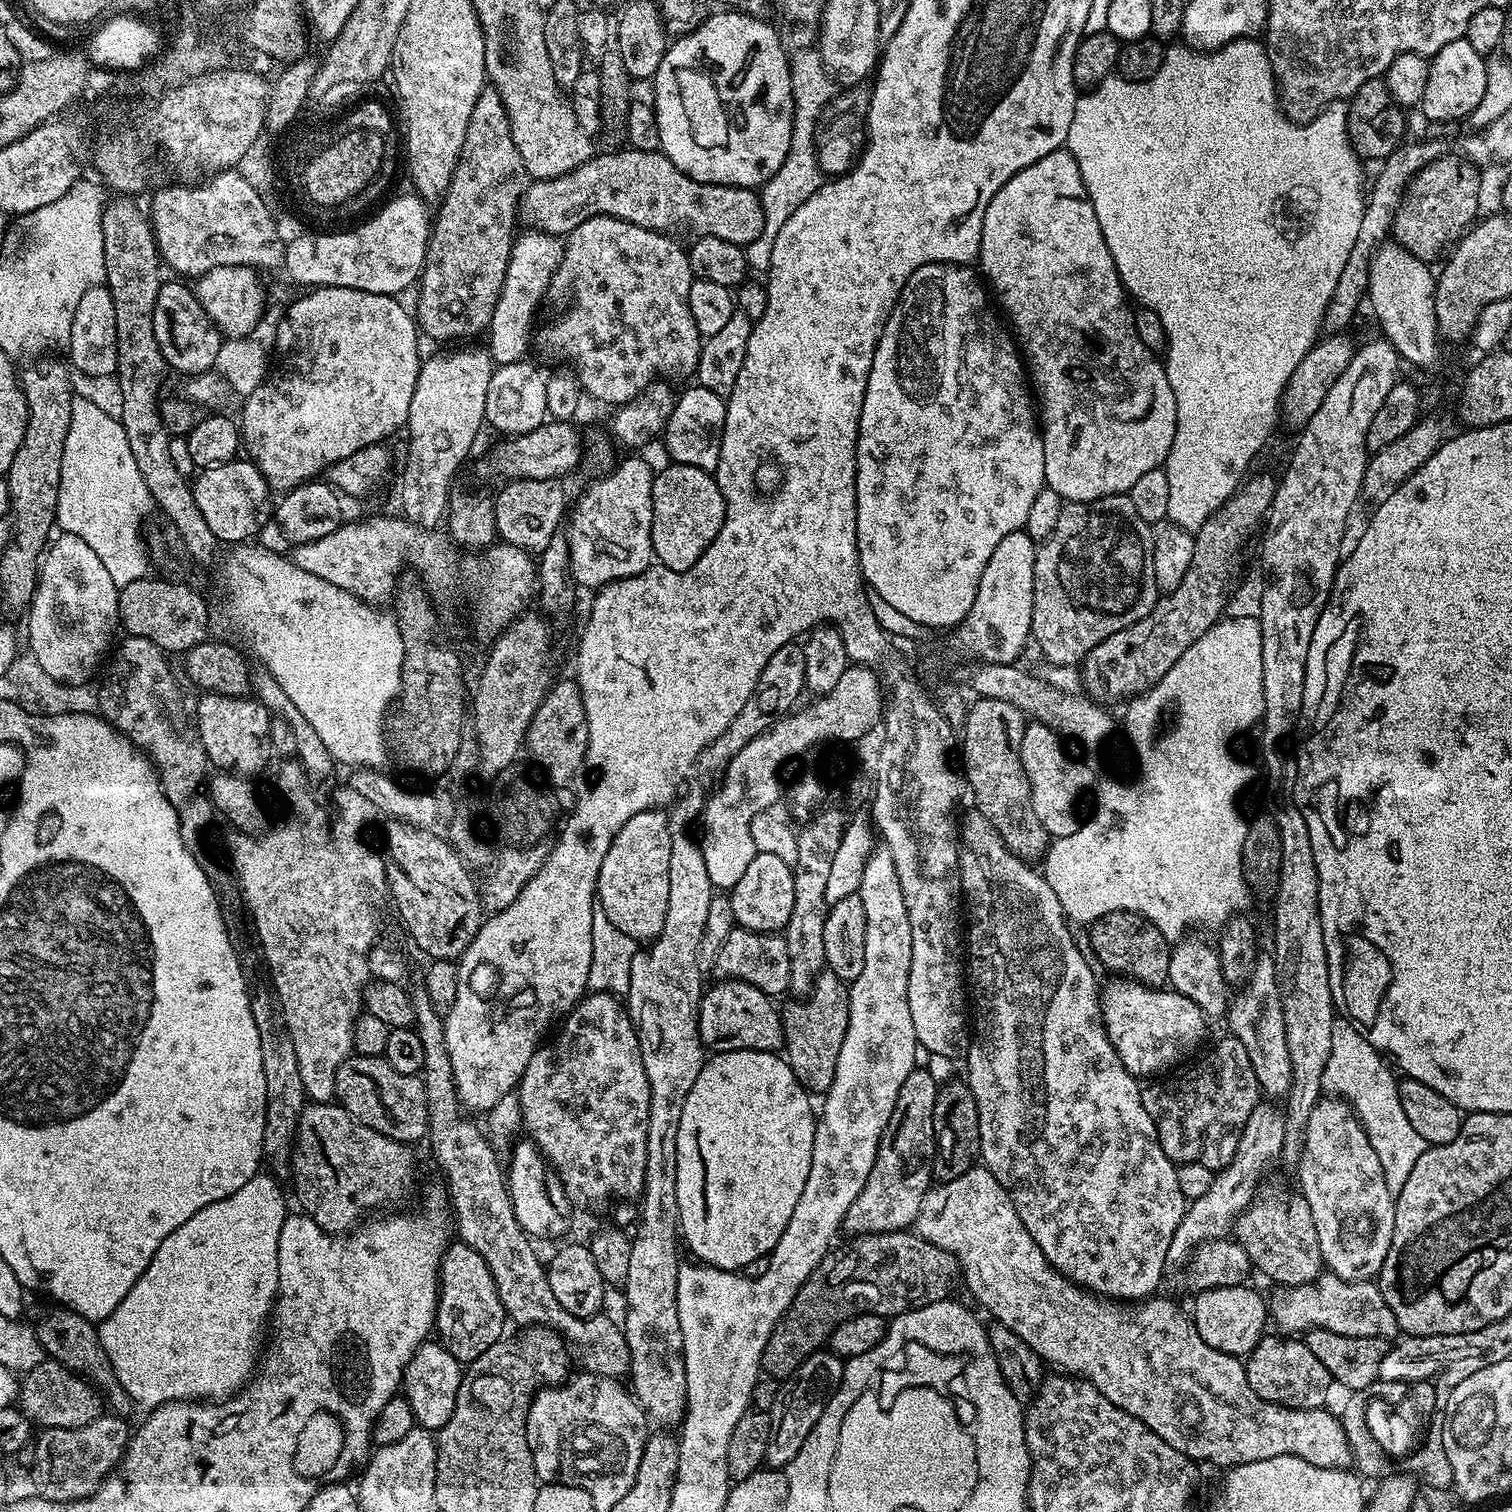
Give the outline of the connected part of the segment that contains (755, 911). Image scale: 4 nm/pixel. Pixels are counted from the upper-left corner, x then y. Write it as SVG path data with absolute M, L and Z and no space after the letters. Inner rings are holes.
M757 852L756 857L746 866L742 878L730 889L730 899L737 925L752 932L775 932L787 928L790 914L794 910L793 865L782 862L778 854Z

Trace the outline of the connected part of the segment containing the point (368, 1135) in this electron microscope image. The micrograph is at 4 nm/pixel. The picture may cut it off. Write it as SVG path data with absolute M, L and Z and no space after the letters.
M305 1103L296 1127L296 1142L292 1150L290 1173L296 1183L296 1196L303 1211L324 1232L347 1234L357 1227L375 1208L400 1204L412 1192L416 1180L416 1160L407 1143L395 1140L362 1122L340 1107L339 1103Z

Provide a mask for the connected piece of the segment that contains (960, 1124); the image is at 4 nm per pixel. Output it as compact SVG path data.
M951 1078L936 1089L934 1102L934 1130L936 1131L936 1158L932 1174L937 1181L943 1182L966 1174L977 1163L980 1154L980 1123L978 1106L970 1086L963 1079Z

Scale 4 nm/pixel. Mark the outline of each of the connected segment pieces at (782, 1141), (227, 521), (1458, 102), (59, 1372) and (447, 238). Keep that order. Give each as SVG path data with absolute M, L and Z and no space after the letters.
M733 1048L731 1050L720 1050L715 1053L716 1057L705 1059L702 1070L698 1074L698 1078L694 1078L694 1086L690 1086L690 1094L686 1094L686 1106L682 1106L682 1122L678 1122L678 1214L680 1215L679 1231L682 1233L682 1240L688 1243L688 1248L693 1252L695 1259L699 1263L709 1268L721 1268L727 1272L742 1270L748 1262L758 1258L759 1255L769 1255L772 1248L778 1242L778 1238L782 1238L782 1234L786 1230L786 1222L790 1222L790 1214L794 1214L794 1206L798 1206L798 1198L802 1198L802 1189L806 1186L806 1178L810 1178L810 1158L814 1150L814 1130L816 1129L816 1116L814 1115L814 1104L810 1099L808 1089L803 1088L798 1082L798 1078L794 1074L794 1070L790 1070L787 1059L783 1055L776 1052L759 1052L758 1050L750 1050L749 1048Z
M237 458L228 460L224 464L211 464L199 473L201 476L197 480L191 481L191 488L194 501L198 504L198 509L206 523L213 530L217 539L228 546L235 546L251 541L260 531L263 530L274 516L274 492L269 488L268 480L258 470L258 466L247 458Z
M1465 38L1454 40L1442 46L1428 65L1426 88L1418 105L1428 120L1454 120L1464 116L1471 117L1473 110L1482 102L1482 94L1486 94L1486 78L1488 66L1485 57Z
M46 1358L29 1372L23 1373L18 1384L18 1407L33 1425L41 1429L77 1428L101 1416L102 1396L79 1372L72 1372L58 1361Z
M485 87L471 110L459 160L452 171L447 190L441 197L438 214L435 213L427 256L420 271L420 293L416 296L414 319L419 331L426 338L428 336L434 340L450 340L470 336L485 331L492 321L508 268L512 228L514 220L516 222L514 213L518 206L518 190L514 188L514 180L521 170L519 152L512 140L502 98L496 93L495 88Z

